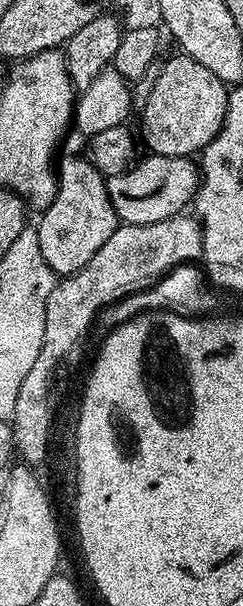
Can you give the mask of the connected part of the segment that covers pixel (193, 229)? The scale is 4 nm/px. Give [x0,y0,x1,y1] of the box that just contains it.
[19,214,202,396]

